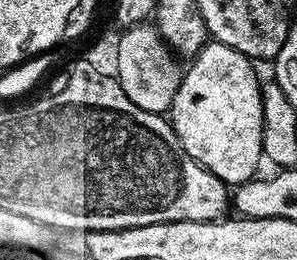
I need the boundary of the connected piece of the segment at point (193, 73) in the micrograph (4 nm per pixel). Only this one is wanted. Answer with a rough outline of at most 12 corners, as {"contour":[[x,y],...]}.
{"contour":[[208,41],[171,107],[183,148],[226,186],[263,162],[254,59]]}

